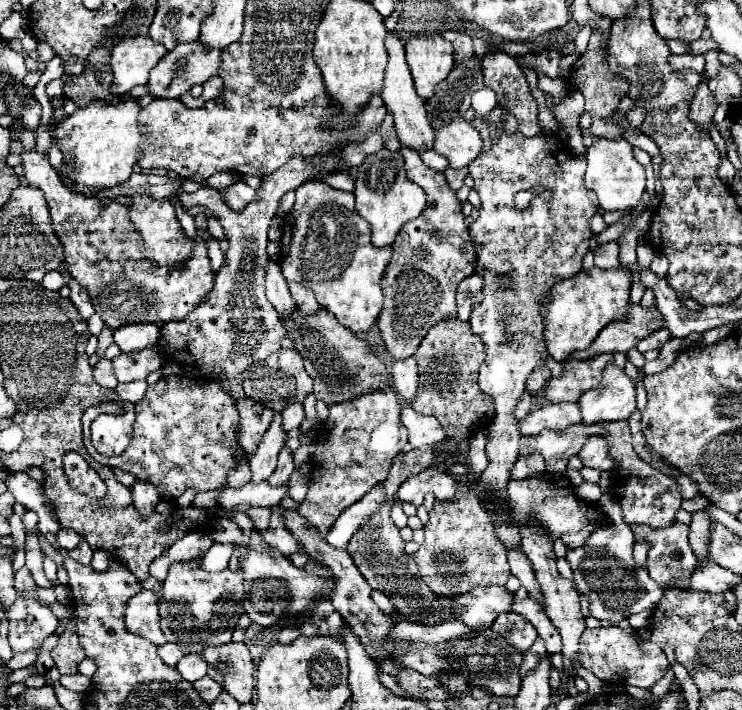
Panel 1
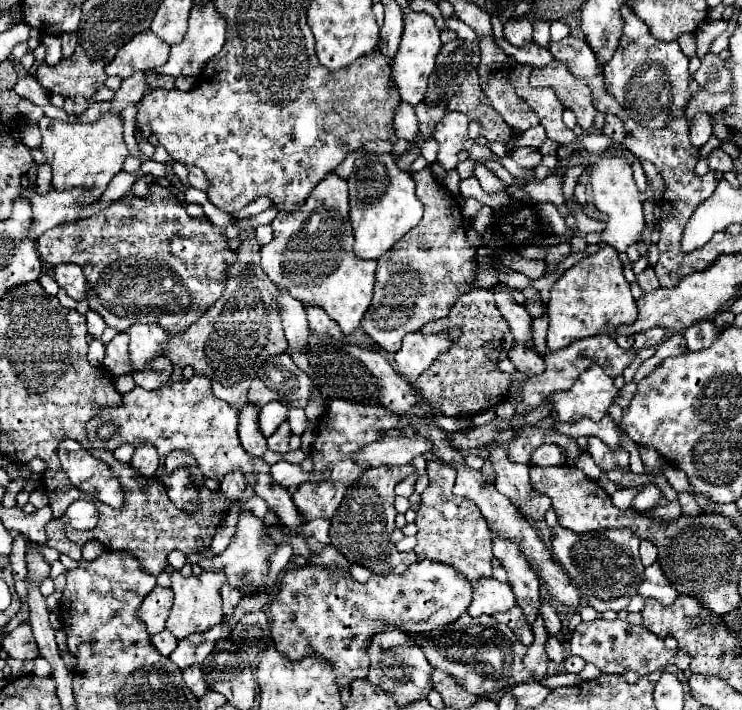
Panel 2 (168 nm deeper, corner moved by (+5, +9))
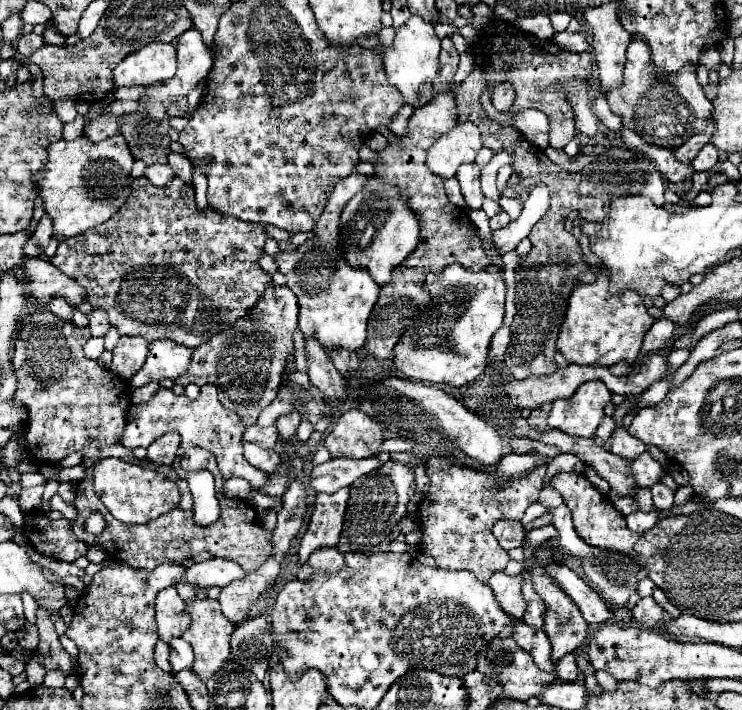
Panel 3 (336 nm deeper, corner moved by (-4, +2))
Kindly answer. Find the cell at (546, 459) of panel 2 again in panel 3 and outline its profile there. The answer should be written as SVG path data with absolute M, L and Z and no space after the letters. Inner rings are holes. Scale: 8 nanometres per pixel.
M432 456L425 467L431 484L416 513L422 531L418 549L432 555L442 569L472 571L480 581L488 583L492 573L504 571L510 561L508 553L494 541L492 527L500 519L522 519L528 505L538 501L546 465L532 469L522 479L512 479L508 485L500 485L486 471L453 463L447 457Z

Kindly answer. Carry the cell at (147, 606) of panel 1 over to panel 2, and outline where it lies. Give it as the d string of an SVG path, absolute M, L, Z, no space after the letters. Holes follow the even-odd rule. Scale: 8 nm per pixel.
M155 586L151 590L151 594L147 594L139 606L139 620L145 622L149 634L157 634L161 630L165 630L165 620L169 616L173 604L173 592L171 588L161 588Z

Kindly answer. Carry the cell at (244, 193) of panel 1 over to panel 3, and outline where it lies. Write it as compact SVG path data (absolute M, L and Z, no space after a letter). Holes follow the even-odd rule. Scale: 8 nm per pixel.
M170 153L170 157L168 157L168 165L172 165L174 173L176 173L182 181L186 181L186 183L192 181L192 165L188 163L188 159L186 159L184 155Z

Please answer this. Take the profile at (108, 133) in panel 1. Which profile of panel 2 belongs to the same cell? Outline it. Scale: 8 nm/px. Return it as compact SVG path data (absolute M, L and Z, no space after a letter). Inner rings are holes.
M101 114L97 122L81 122L81 120L51 120L41 118L39 128L43 134L41 148L47 154L47 162L53 168L53 188L55 190L73 190L87 188L89 194L83 196L83 202L97 200L111 178L121 172L125 158L129 156L123 142L123 118L119 114Z

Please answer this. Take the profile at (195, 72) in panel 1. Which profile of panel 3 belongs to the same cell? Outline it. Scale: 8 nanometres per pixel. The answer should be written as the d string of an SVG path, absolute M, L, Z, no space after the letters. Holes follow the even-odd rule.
M104 113L100 119L92 119L88 121L88 125L84 127L84 137L92 139L92 141L102 141L102 139L108 139L112 135L118 133L118 117L116 115L110 115L110 113Z

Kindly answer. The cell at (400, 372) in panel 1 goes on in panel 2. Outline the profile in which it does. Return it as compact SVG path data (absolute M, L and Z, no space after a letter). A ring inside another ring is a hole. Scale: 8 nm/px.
M411 332L403 338L401 350L395 352L395 368L409 384L415 384L421 372L427 370L433 364L433 360L449 346L451 338L443 334L423 336L421 332Z

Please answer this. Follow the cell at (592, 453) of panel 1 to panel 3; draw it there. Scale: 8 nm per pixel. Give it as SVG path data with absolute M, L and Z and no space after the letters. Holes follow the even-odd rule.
M642 453L638 459L630 461L630 467L632 467L638 487L652 487L652 485L660 483L660 479L666 475L664 467L658 465L658 461L654 461L650 453Z

